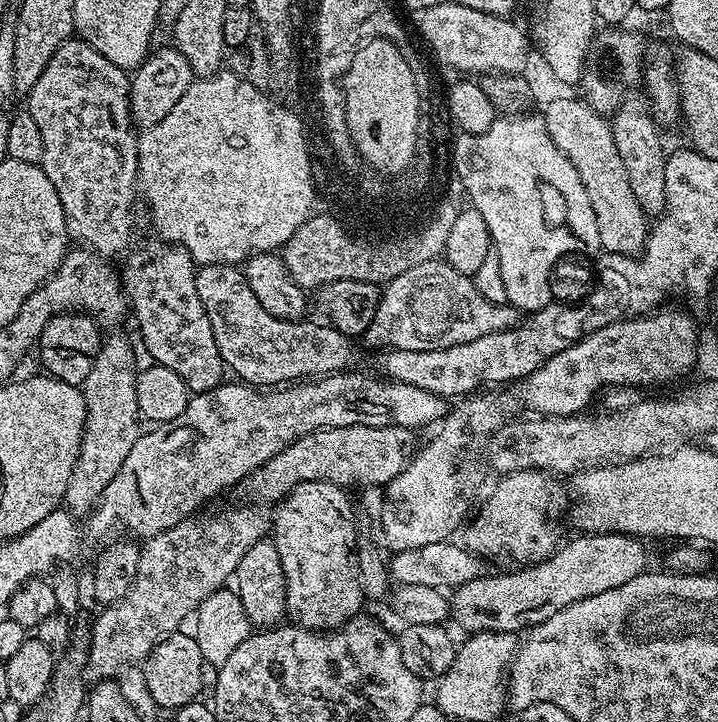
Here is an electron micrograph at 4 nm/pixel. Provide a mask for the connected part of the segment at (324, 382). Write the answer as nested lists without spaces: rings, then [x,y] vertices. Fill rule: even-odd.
[[[345,370],[313,379],[311,382],[296,382],[291,386],[280,386],[275,390],[257,390],[251,384],[222,382],[216,388],[197,392],[191,397],[184,411],[188,424],[160,426],[157,432],[145,431],[134,442],[126,462],[118,466],[118,474],[106,486],[100,502],[91,513],[92,528],[98,535],[117,535],[116,527],[121,524],[129,528],[136,538],[147,538],[178,526],[193,515],[210,496],[231,484],[239,485],[244,477],[278,455],[299,436],[305,436],[315,428],[341,428],[342,426],[370,426],[371,428],[411,428],[419,430],[423,424],[435,425],[444,419],[450,404],[445,397],[430,394],[418,386],[403,384],[401,380],[389,380],[379,375],[367,376],[364,372]]]

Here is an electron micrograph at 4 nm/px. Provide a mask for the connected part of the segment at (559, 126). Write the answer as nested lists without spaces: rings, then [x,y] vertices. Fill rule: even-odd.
[[[575,95],[557,98],[543,105],[542,115],[554,146],[570,158],[582,186],[586,186],[586,198],[594,206],[594,218],[598,218],[598,238],[603,251],[617,252],[623,256],[639,256],[648,240],[649,217],[638,206],[638,198],[630,191],[630,178],[626,166],[622,166],[622,157],[618,155],[618,146],[614,146],[612,125],[607,115],[595,112],[588,101]]]

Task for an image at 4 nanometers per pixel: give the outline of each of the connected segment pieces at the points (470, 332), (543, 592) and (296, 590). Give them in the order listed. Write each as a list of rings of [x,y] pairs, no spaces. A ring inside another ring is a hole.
[[[442,258],[420,262],[385,283],[379,306],[363,334],[376,350],[436,350],[472,342],[498,330],[516,328],[522,322],[519,308],[494,304],[483,298],[471,275],[454,270]]]
[[[627,532],[576,534],[569,544],[561,543],[556,553],[540,564],[520,566],[512,570],[516,572],[500,572],[497,576],[481,574],[455,588],[450,596],[451,619],[456,619],[468,634],[523,633],[582,598],[614,590],[614,586],[641,576],[649,567],[644,544],[643,539]]]
[[[320,482],[299,485],[298,491],[289,492],[283,501],[284,509],[280,512],[274,539],[286,578],[284,606],[290,620],[292,616],[293,625],[310,628],[314,632],[327,632],[339,628],[341,624],[347,624],[361,611],[360,603],[365,603],[365,594],[360,589],[359,562],[356,557],[354,507],[348,501],[348,495],[339,484]]]

